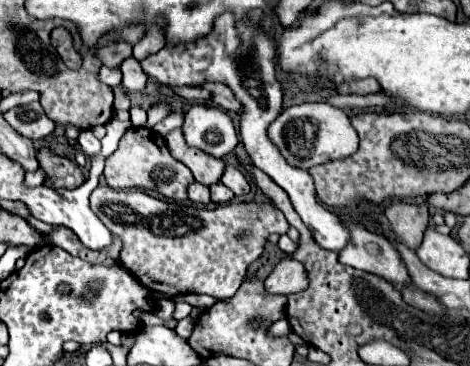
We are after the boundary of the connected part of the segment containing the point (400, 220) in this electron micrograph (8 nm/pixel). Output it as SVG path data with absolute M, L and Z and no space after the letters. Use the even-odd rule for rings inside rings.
M395 199L385 209L385 217L389 219L391 229L395 231L397 239L403 241L407 247L417 249L427 229L427 223L429 223L429 207L415 205L415 203L403 203Z

